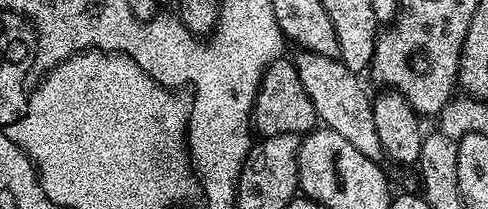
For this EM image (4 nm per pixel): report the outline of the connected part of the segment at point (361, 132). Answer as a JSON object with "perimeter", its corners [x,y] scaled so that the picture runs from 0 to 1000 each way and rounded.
{"perimeter":[[[611,244],[609,268],[600,278],[600,301],[607,325],[607,340],[613,344],[615,397],[621,402],[623,435],[629,440],[631,459],[637,464],[639,507],[648,526],[648,545],[656,589],[670,608],[676,622],[682,622],[701,651],[703,665],[717,675],[727,708],[736,713],[736,727],[752,746],[756,761],[764,770],[775,770],[783,751],[783,689],[777,679],[777,641],[768,617],[768,584],[766,584],[766,545],[764,545],[764,493],[758,450],[754,455],[750,431],[736,402],[734,359],[723,354],[703,301],[697,297],[697,282],[691,278],[674,278],[666,268],[654,268],[650,254],[637,254],[633,244]]]}

